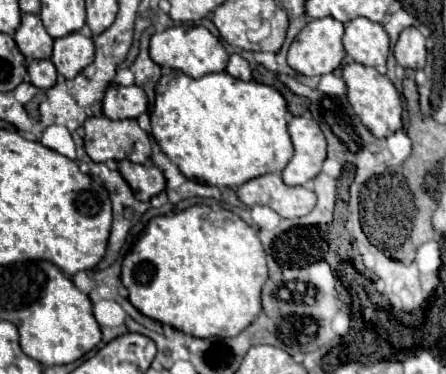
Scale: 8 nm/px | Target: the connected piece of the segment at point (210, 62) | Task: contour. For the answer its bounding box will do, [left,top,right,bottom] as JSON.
[150,25,228,77]

